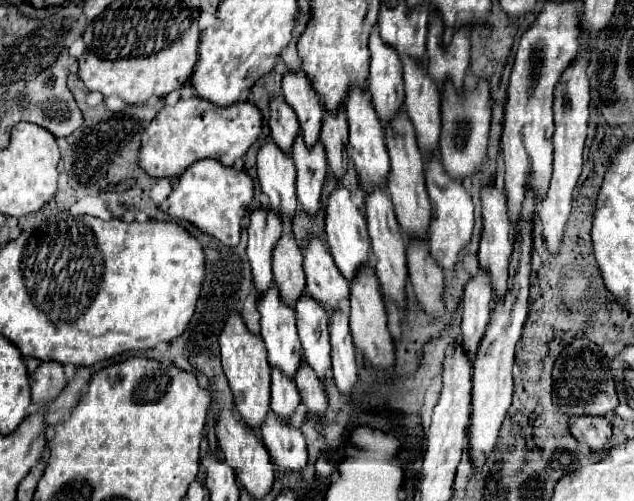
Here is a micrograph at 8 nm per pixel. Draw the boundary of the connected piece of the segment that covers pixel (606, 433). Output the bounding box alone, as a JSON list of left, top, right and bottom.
[569,417,611,451]

